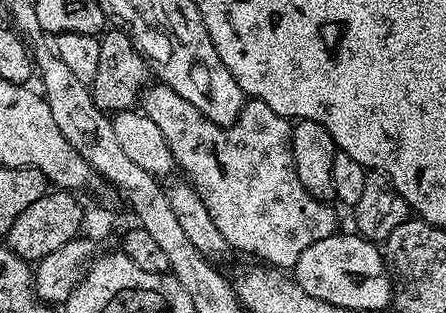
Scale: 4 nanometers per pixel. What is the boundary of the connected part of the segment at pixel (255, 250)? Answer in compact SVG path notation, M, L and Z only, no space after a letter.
M151 83L141 94L141 111L153 119L157 127L161 127L161 135L165 135L165 143L175 157L176 166L191 176L188 177L190 184L199 190L209 215L213 215L213 223L217 223L217 231L221 231L232 250L252 253L268 266L291 271L297 259L301 259L301 251L305 251L305 247L336 233L335 213L330 209L332 206L308 195L305 187L301 187L301 179L297 179L297 167L293 163L291 150L292 122L277 115L277 111L273 111L273 107L264 101L248 100L239 112L239 118L232 125L224 127L201 115L201 111L197 111L193 103L181 99L177 91L162 83Z

